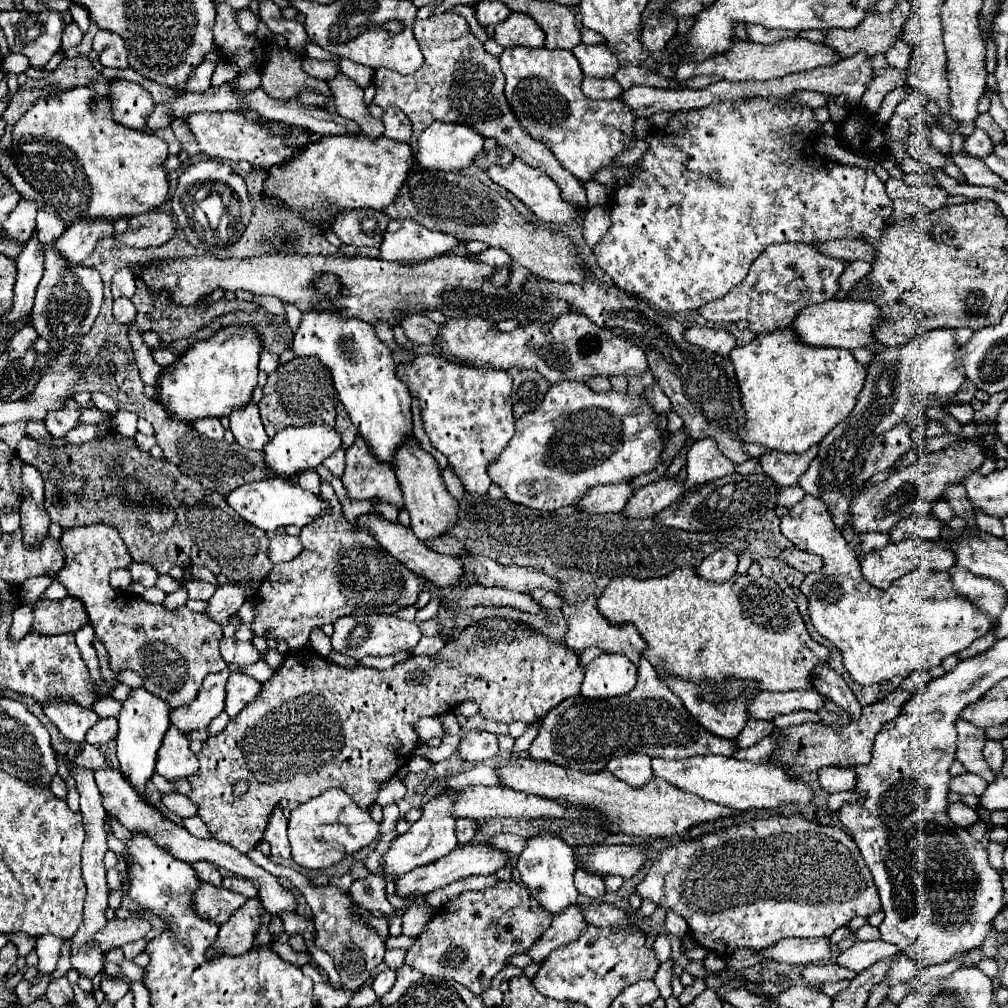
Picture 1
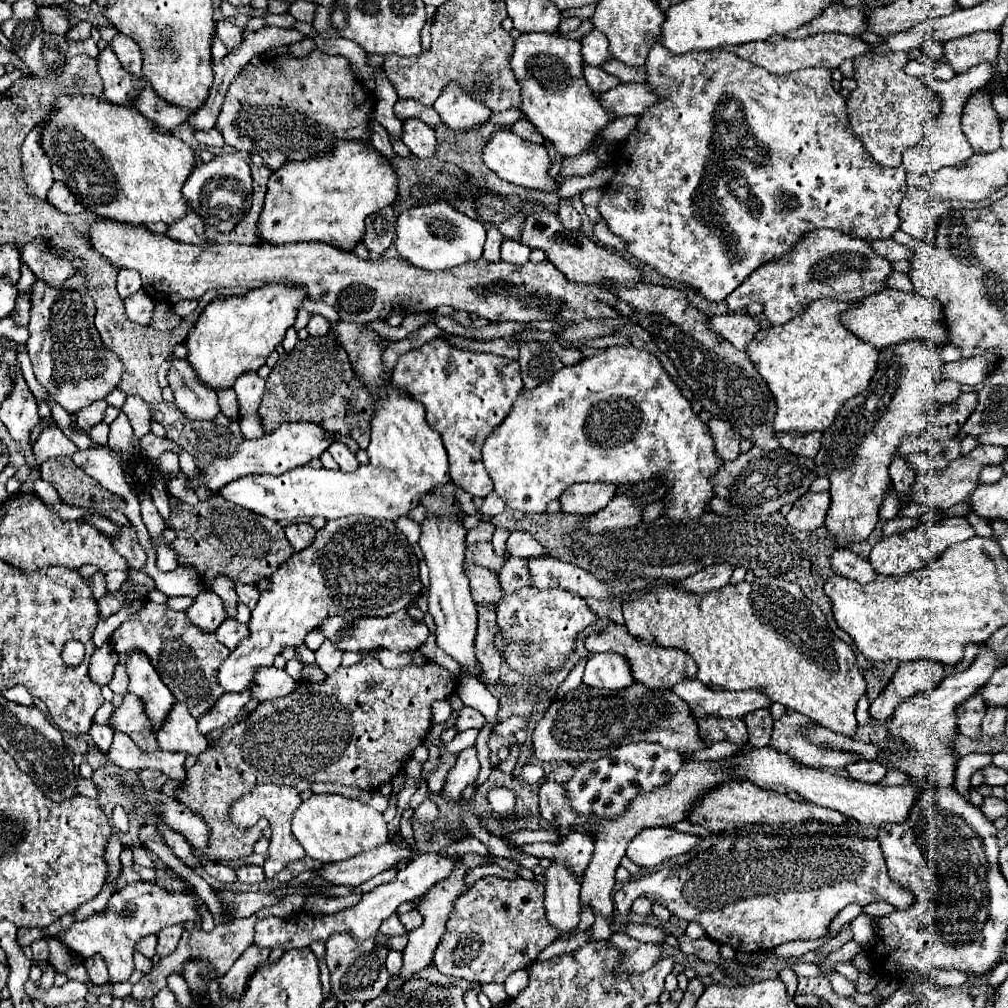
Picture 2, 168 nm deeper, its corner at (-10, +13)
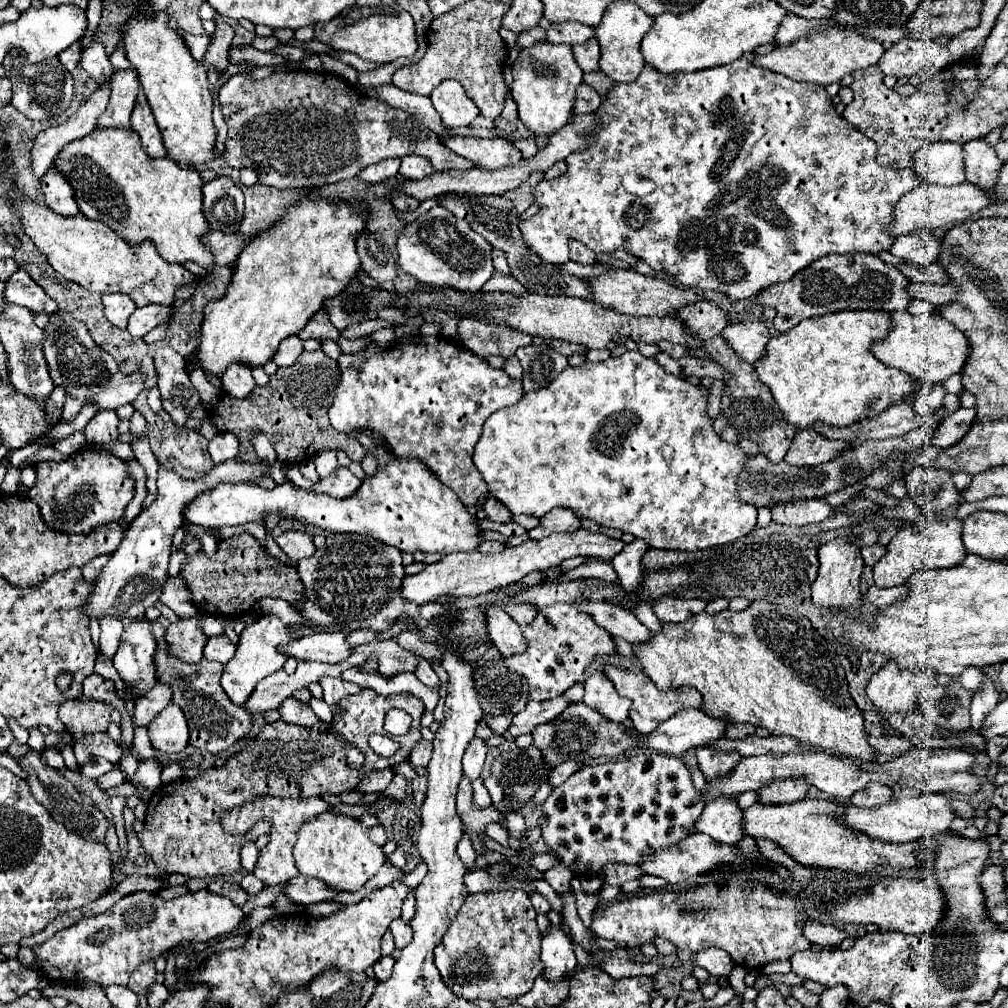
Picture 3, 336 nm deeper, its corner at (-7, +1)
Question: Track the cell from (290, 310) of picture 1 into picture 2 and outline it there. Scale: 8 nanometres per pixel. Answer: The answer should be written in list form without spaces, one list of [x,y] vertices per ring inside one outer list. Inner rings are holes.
[[[312,315],[312,319],[310,319],[310,323],[308,323],[308,331],[310,331],[310,335],[328,335],[328,331],[330,331],[330,323],[322,317],[322,315]]]

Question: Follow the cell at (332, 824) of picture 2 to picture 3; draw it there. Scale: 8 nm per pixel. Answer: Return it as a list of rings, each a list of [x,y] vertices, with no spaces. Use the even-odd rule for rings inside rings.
[[[325,811],[317,819],[309,819],[297,831],[297,843],[293,847],[295,865],[301,875],[325,881],[337,891],[359,891],[385,863],[383,847],[371,841],[369,827],[355,817],[335,815]]]

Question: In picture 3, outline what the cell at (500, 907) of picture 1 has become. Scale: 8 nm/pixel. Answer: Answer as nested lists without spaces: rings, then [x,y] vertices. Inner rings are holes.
[[[493,891],[493,893],[471,893],[459,915],[451,921],[449,931],[445,933],[441,945],[435,947],[435,965],[445,981],[445,985],[459,997],[467,1001],[473,999],[517,999],[533,987],[533,979],[543,971],[539,963],[539,943],[541,933],[535,923],[535,909],[525,891]]]

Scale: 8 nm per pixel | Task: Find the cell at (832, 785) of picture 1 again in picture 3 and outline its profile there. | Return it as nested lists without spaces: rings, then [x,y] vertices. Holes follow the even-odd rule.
[[[869,783],[863,791],[857,791],[851,797],[851,803],[859,807],[875,807],[875,805],[885,805],[893,799],[893,791],[889,787],[883,787],[883,783]]]

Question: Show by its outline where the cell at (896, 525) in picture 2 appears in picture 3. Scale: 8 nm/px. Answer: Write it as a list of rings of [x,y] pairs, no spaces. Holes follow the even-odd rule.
[[[875,543],[875,545],[869,545],[869,547],[863,547],[863,549],[861,549],[863,561],[865,561],[865,565],[869,565],[869,567],[873,567],[885,553],[887,553],[887,549],[885,549],[885,545],[881,545],[881,543]]]

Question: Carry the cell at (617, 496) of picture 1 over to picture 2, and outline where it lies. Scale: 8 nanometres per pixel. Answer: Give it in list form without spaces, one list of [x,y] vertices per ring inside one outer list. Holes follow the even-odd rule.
[[[608,483],[570,485],[560,495],[560,507],[562,507],[562,513],[592,515],[602,507],[606,507],[606,503],[610,503],[614,493],[616,493],[616,487],[610,487]]]

